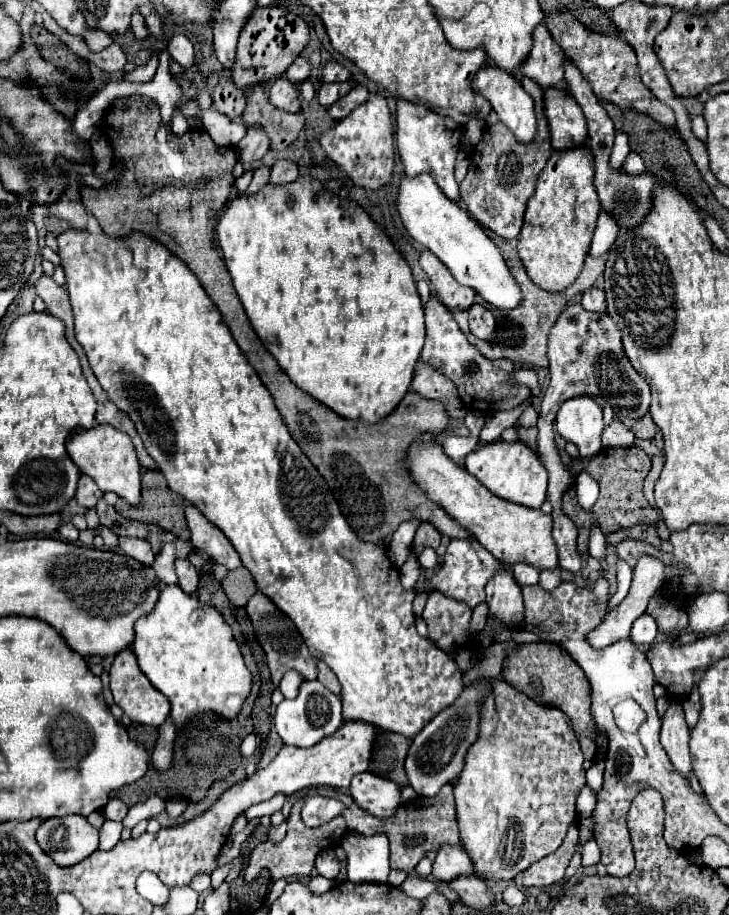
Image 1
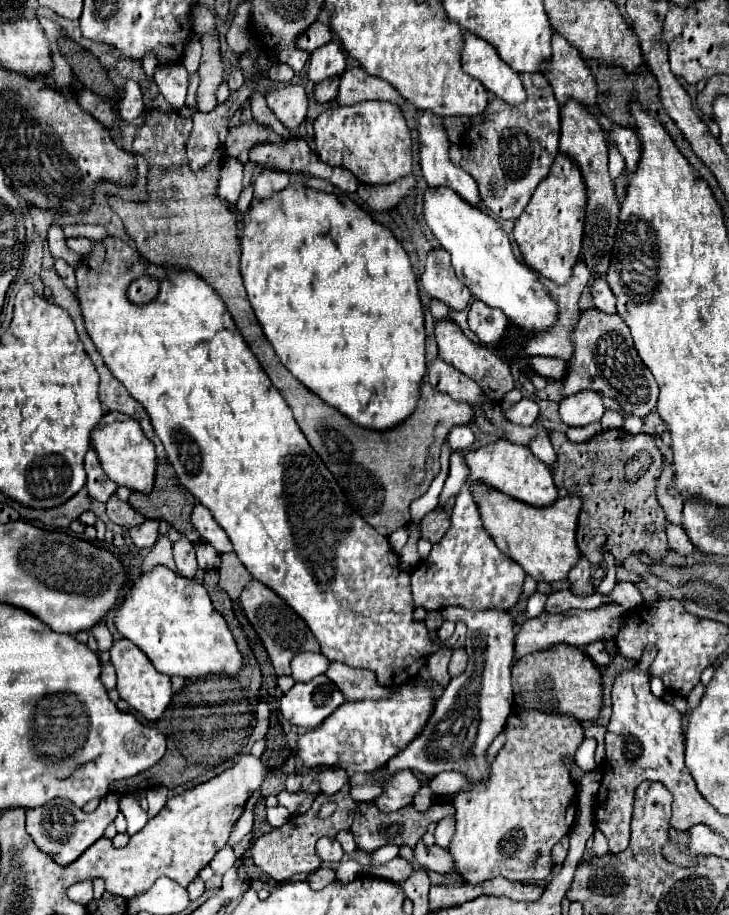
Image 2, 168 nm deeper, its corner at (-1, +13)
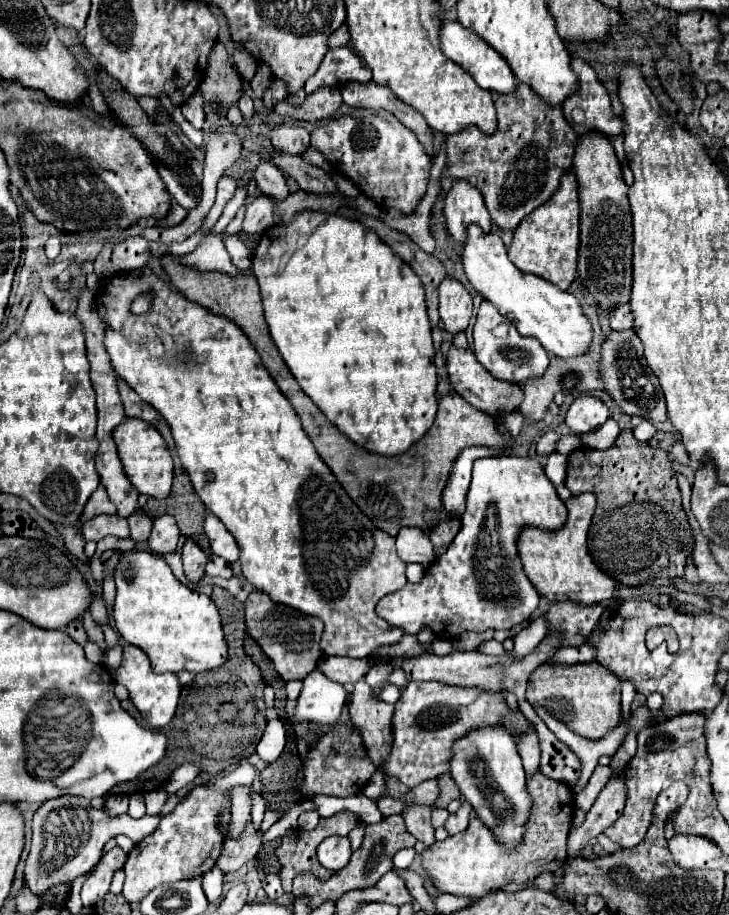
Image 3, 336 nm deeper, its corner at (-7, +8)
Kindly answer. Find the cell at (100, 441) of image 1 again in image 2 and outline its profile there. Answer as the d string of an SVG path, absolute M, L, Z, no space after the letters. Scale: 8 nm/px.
M108 412L102 416L102 422L92 432L92 444L98 452L100 464L104 472L120 486L128 486L130 490L150 494L154 488L154 474L156 474L156 450L154 444L142 432L138 420L126 416L122 412Z

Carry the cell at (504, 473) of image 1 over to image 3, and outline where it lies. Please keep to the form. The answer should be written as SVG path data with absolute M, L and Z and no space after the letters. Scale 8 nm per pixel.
M516 455L478 459L472 469L472 483L458 535L446 553L426 569L420 583L406 583L400 591L386 595L376 605L376 613L404 629L404 633L416 635L422 625L428 625L438 637L446 639L454 639L462 631L482 633L486 629L520 625L538 607L540 593L522 571L516 553L518 529L524 525L560 529L564 521L566 505L536 459Z

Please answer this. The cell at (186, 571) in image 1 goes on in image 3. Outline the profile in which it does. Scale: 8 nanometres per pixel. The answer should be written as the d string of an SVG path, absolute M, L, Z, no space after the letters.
M186 539L182 547L182 563L184 563L184 575L192 583L198 583L204 577L206 561L208 561L208 555L192 539Z

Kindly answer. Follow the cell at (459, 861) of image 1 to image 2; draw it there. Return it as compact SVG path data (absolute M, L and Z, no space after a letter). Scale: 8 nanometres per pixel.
M446 816L436 826L436 844L448 848L452 836L454 836L454 816Z

